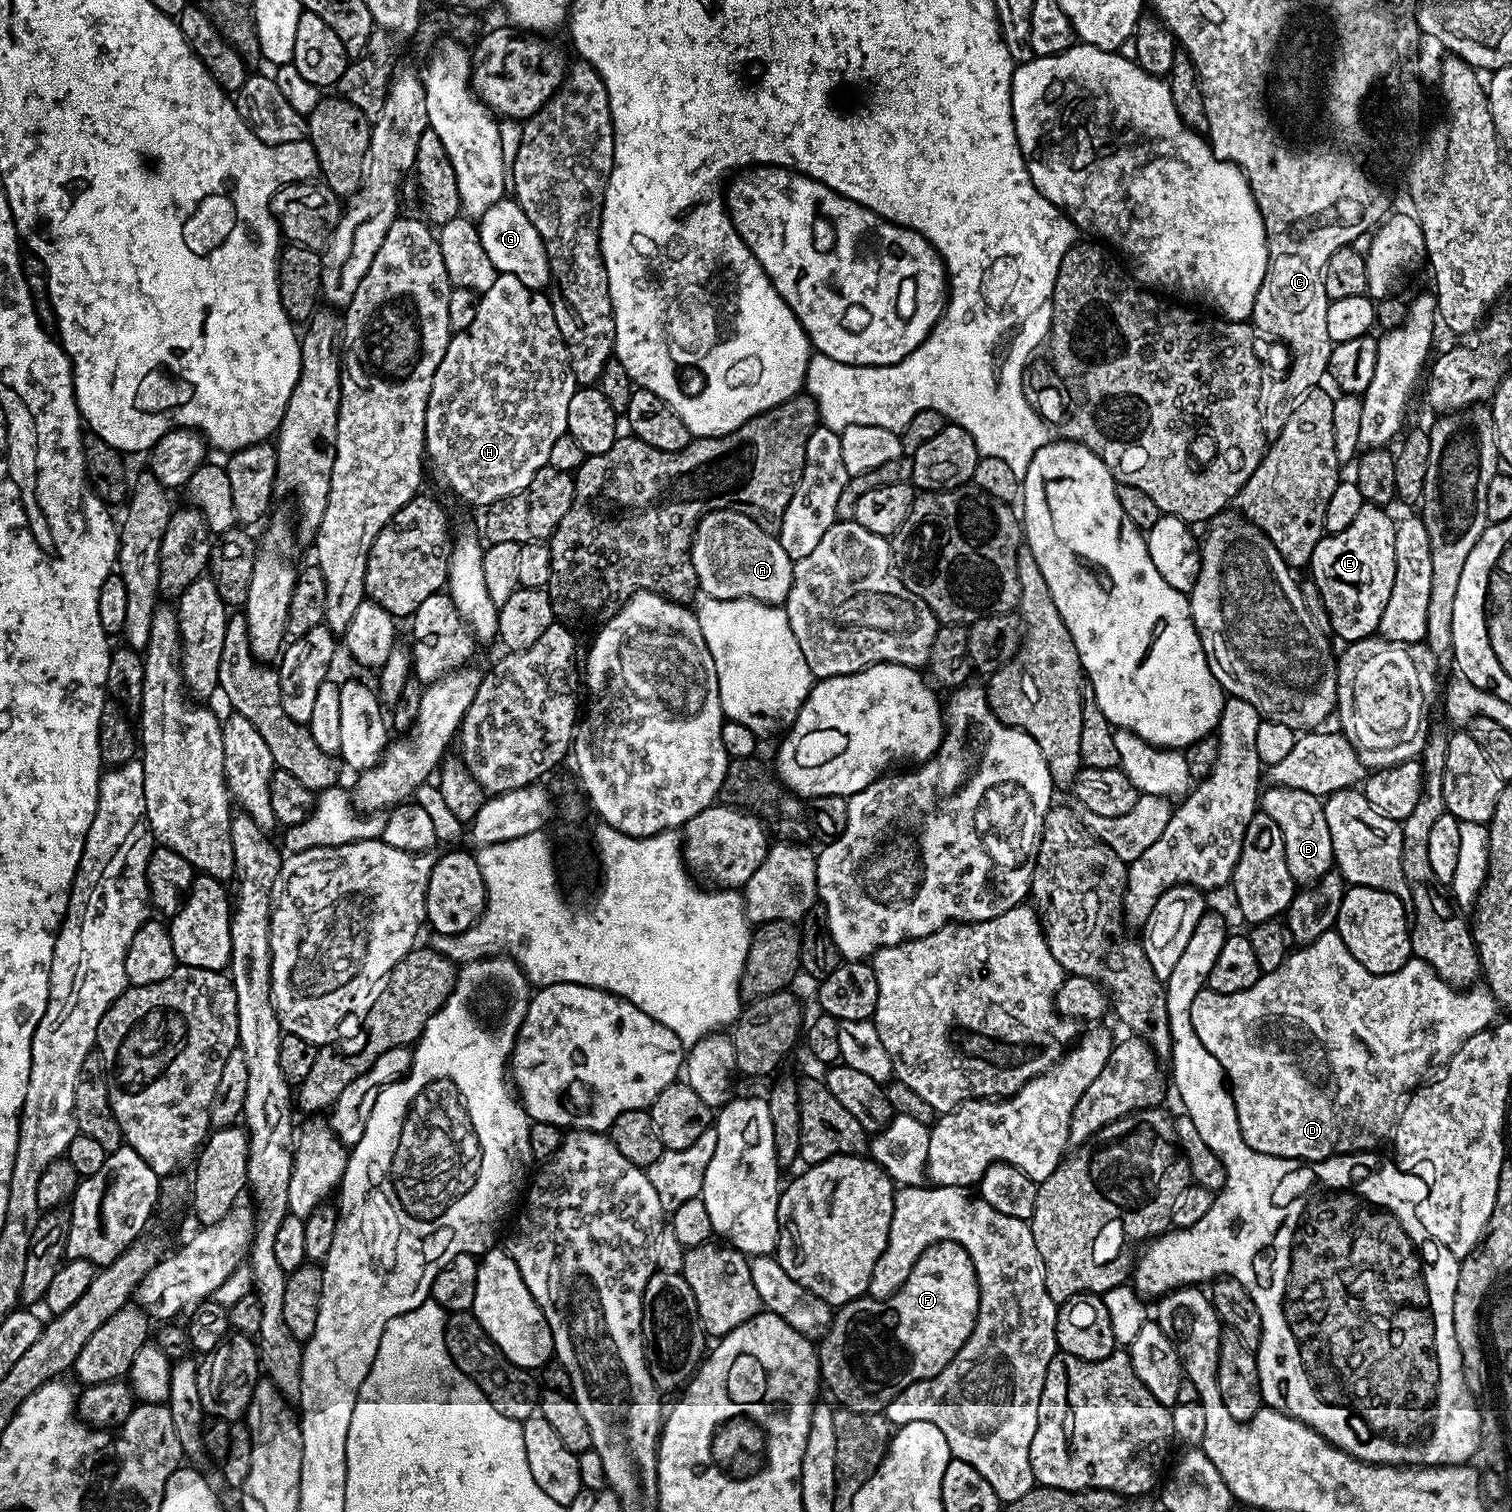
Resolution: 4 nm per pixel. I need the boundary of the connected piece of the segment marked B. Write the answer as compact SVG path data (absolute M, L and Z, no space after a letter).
M1273 785L1263 791L1260 802L1263 811L1271 815L1282 830L1286 864L1291 877L1298 884L1306 884L1311 881L1310 878L1320 880L1329 875L1335 860L1323 799L1304 790Z

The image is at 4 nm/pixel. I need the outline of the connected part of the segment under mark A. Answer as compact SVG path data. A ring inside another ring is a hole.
M714 508L700 517L692 534L692 565L699 591L719 600L760 600L763 604L780 606L790 594L793 561L773 533L762 530L746 514L734 508Z

